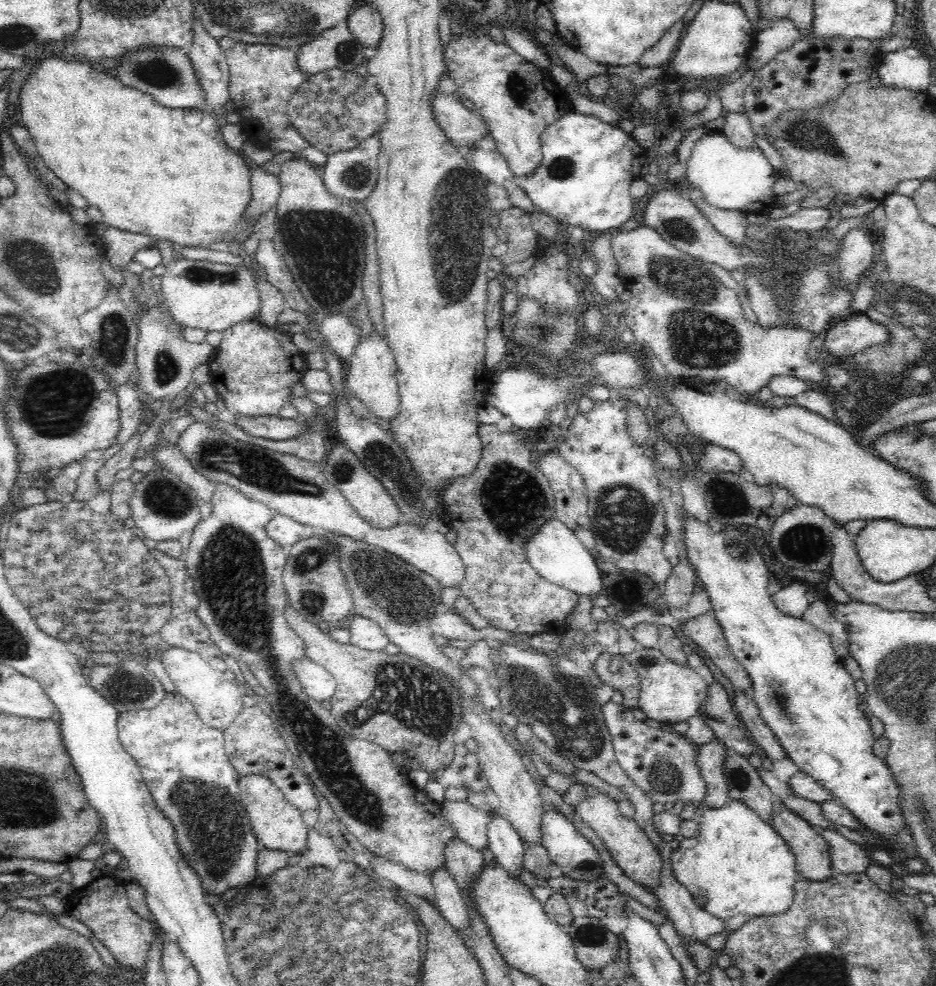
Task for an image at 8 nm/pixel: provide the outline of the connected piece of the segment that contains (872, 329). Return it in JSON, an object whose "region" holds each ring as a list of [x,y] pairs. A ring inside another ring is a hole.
{"region":[[[851,314],[830,324],[823,350],[833,360],[856,354],[868,346],[880,344],[888,338],[884,326],[868,319],[865,314]]]}

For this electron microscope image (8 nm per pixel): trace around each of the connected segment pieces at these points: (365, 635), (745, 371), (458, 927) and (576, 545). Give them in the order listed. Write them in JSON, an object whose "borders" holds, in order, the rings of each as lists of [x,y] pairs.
{"borders":[[[[352,615],[349,630],[351,634],[349,642],[354,646],[369,651],[384,651],[390,644],[390,639],[383,633],[382,627],[372,619]]],[[[643,225],[630,232],[617,232],[612,237],[612,251],[619,266],[619,279],[631,295],[625,304],[622,326],[632,331],[634,342],[654,351],[673,378],[702,382],[724,380],[746,395],[755,395],[762,386],[768,385],[772,376],[794,376],[804,382],[825,385],[824,369],[808,355],[816,337],[811,330],[777,326],[764,330],[756,322],[749,322],[742,314],[737,292],[724,286],[706,262],[680,251],[656,229]]],[[[436,866],[428,879],[435,888],[439,910],[447,922],[456,931],[462,931],[468,925],[468,908],[465,906],[460,889],[455,880],[450,876],[448,869],[444,866]]],[[[551,518],[537,529],[526,542],[524,542],[524,555],[530,566],[548,582],[573,591],[576,595],[600,594],[602,577],[596,566],[596,561],[588,549],[578,541],[573,531]]]]}

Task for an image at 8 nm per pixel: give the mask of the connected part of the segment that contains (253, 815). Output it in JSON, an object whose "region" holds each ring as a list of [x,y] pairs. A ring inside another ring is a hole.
{"region":[[[261,774],[239,776],[239,799],[247,810],[249,821],[255,832],[258,844],[272,850],[283,850],[290,854],[306,852],[308,829],[302,821],[301,812],[286,800],[280,789],[267,777]]]}

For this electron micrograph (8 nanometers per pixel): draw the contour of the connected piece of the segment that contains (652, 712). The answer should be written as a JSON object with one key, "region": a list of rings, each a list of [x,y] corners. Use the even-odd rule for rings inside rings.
{"region":[[[636,643],[636,650],[625,655],[626,660],[638,671],[640,692],[637,708],[640,708],[647,718],[671,725],[697,719],[698,709],[707,699],[708,684],[689,666],[684,667],[668,660],[658,648],[651,649]]]}

